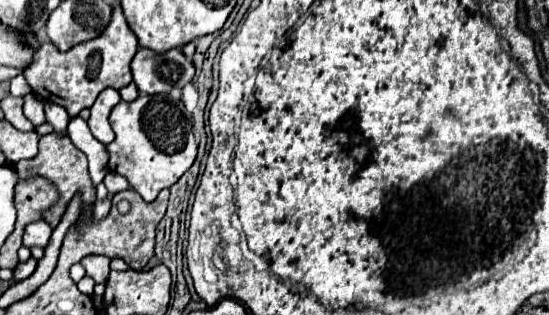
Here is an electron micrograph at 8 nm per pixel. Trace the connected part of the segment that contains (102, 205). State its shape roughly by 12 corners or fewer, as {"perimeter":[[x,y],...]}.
{"perimeter":[[112,195],[94,204],[94,218],[102,218],[110,212]]}

